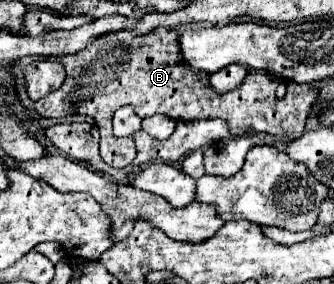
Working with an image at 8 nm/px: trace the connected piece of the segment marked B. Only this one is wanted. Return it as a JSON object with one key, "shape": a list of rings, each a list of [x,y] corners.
{"shape":[[[184,25],[184,27],[158,27],[154,31],[148,31],[144,35],[140,35],[140,39],[136,39],[136,47],[132,47],[132,51],[128,51],[128,63],[124,63],[124,43],[120,43],[120,71],[116,71],[116,67],[112,67],[112,63],[116,63],[116,55],[112,55],[112,51],[100,51],[100,47],[104,47],[104,43],[100,43],[100,39],[96,39],[96,43],[88,45],[84,51],[76,53],[76,55],[66,55],[64,57],[64,67],[68,67],[66,71],[66,79],[68,83],[62,83],[60,89],[52,91],[50,95],[46,95],[44,99],[32,103],[26,95],[26,91],[20,95],[20,103],[26,109],[34,109],[40,117],[52,117],[52,119],[60,119],[60,117],[68,117],[68,115],[88,115],[94,119],[94,125],[100,129],[100,155],[102,159],[116,167],[128,167],[136,156],[136,147],[130,137],[116,137],[110,131],[112,125],[112,115],[116,113],[116,109],[120,109],[122,105],[132,105],[138,117],[152,117],[156,113],[162,113],[170,119],[176,121],[194,121],[194,119],[224,119],[228,123],[228,129],[232,135],[246,135],[248,131],[256,131],[256,133],[268,133],[268,135],[276,135],[282,139],[298,139],[304,133],[304,123],[306,117],[318,97],[318,89],[312,89],[310,85],[298,85],[292,81],[286,81],[288,91],[284,99],[276,97],[276,87],[282,79],[274,79],[268,77],[268,73],[262,71],[250,71],[244,79],[244,83],[228,93],[218,93],[210,87],[210,73],[206,71],[198,71],[198,69],[188,69],[182,61],[182,53],[180,53],[180,35],[186,29],[192,29],[194,25]]]}

